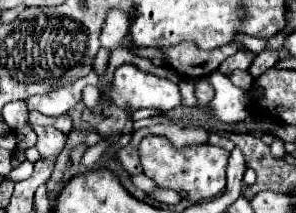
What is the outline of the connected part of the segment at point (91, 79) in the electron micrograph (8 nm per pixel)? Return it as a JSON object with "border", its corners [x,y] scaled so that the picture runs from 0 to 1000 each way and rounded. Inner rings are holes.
{"border":[[[307,338],[307,357],[287,357],[280,376],[260,376],[253,394],[233,394],[226,413],[193,413],[186,432],[166,432],[152,451],[111,451],[91,460],[84,488],[98,516],[125,516],[159,545],[193,545],[233,526],[260,479],[274,479],[274,432],[287,404],[328,404],[328,347]]]}

